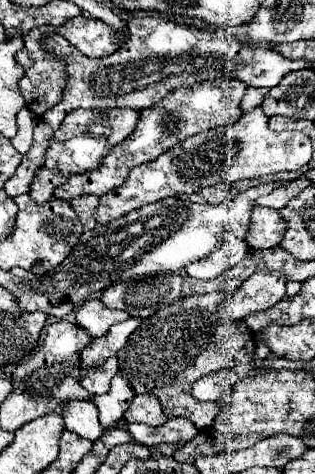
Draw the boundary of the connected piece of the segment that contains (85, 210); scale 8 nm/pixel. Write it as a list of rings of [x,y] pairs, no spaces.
[[[85,194],[85,196],[77,196],[77,198],[73,198],[71,200],[71,206],[73,206],[73,210],[75,210],[75,214],[79,216],[79,220],[81,220],[81,224],[87,228],[87,230],[93,230],[95,228],[95,224],[97,224],[97,202],[99,198],[97,196],[91,196],[91,194]]]

